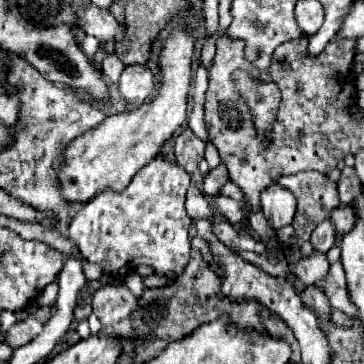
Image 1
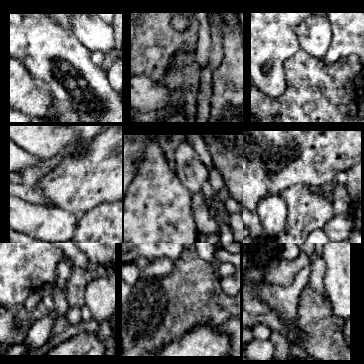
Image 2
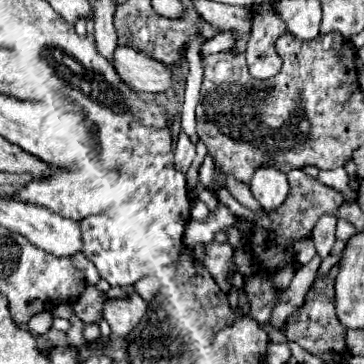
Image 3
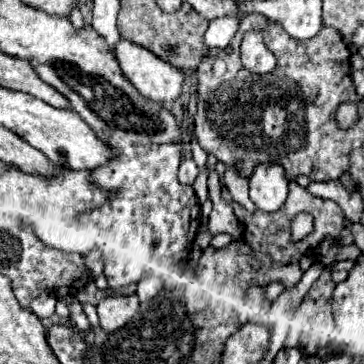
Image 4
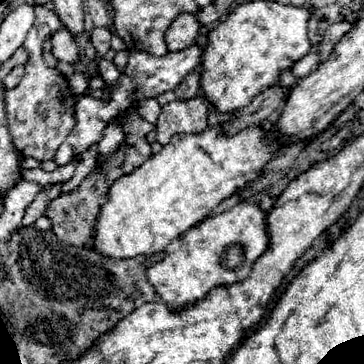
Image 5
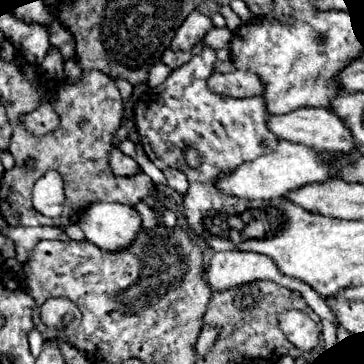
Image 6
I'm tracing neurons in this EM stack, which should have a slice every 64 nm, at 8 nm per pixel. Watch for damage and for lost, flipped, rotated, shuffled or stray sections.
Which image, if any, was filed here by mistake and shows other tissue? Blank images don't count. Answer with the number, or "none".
5

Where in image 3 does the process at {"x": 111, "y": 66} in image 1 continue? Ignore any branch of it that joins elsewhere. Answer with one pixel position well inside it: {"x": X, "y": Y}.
{"x": 103, "y": 10}

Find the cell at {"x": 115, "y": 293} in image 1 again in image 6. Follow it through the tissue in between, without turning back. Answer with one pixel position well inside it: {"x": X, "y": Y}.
{"x": 194, "y": 27}

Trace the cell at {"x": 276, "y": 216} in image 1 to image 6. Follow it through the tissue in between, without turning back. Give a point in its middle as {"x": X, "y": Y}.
{"x": 112, "y": 226}

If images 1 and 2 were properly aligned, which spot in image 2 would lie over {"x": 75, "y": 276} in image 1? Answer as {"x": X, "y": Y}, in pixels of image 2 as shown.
{"x": 67, "y": 266}

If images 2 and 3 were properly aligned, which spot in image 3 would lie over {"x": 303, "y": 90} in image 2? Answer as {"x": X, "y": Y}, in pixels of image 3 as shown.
{"x": 294, "y": 69}

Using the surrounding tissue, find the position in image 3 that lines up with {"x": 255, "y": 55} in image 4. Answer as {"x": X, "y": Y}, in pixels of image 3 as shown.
{"x": 261, "y": 57}

